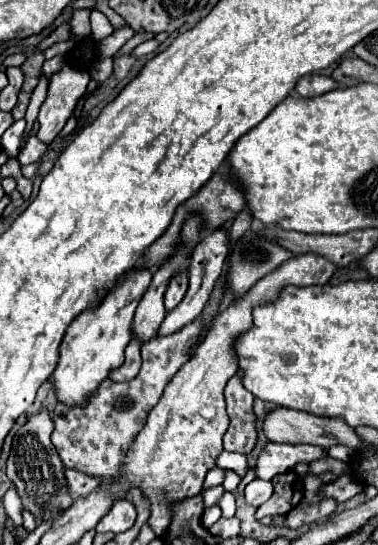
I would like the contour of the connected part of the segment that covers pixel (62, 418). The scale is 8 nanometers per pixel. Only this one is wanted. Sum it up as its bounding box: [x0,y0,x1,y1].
[52,321,200,483]

